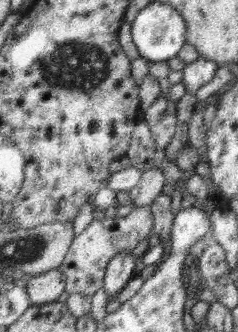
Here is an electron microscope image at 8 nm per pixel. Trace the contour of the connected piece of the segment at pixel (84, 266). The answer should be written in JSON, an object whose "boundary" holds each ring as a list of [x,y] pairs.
{"boundary":[[[150,206],[133,207],[125,218],[107,218],[90,223],[79,236],[73,239],[69,252],[58,266],[65,277],[65,294],[84,294],[93,296],[104,285],[104,274],[108,262],[121,252],[133,252],[147,238],[153,227],[153,215]]]}

